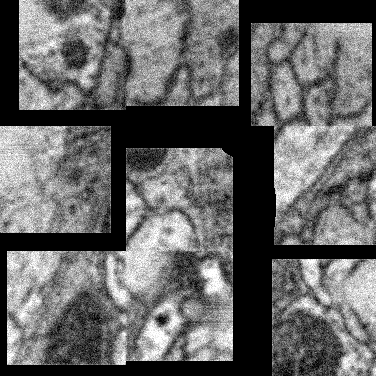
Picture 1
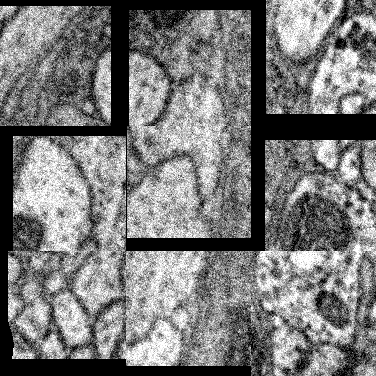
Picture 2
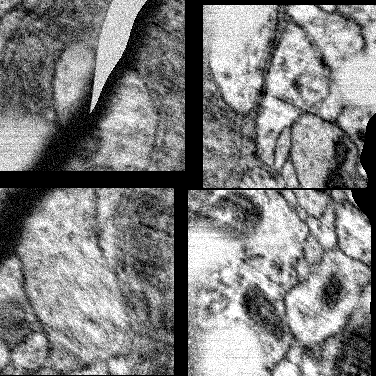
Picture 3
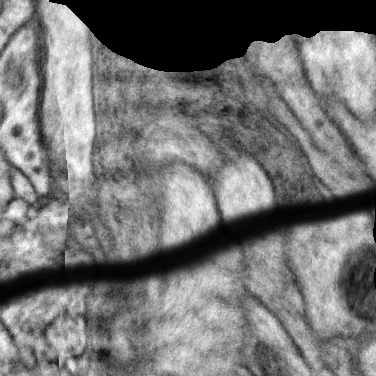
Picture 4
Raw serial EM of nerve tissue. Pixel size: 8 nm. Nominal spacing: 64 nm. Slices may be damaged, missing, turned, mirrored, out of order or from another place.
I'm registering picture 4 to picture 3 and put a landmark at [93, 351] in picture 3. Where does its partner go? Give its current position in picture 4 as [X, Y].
[189, 370]

